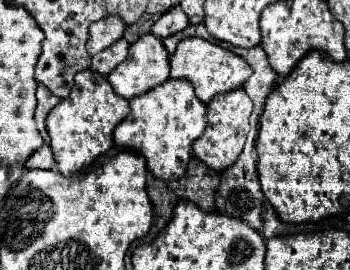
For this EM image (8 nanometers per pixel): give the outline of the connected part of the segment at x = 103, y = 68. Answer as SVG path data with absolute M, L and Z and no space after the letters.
M120 38L118 42L108 46L100 54L92 56L92 70L100 74L110 74L128 56L128 46L130 44L124 38Z

